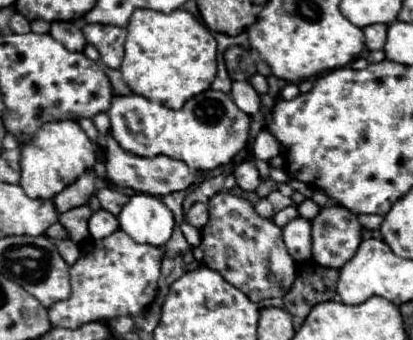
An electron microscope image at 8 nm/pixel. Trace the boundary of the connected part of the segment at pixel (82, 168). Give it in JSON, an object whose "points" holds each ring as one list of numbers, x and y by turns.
{"points":[[62,120,62,122,46,122,40,126,40,130,34,134,30,144,20,146,20,166,22,166,22,178,20,186,32,200,52,200,56,194,60,194,66,186,74,184,82,174,92,172,98,148,90,142,90,138,84,134,78,122]]}

